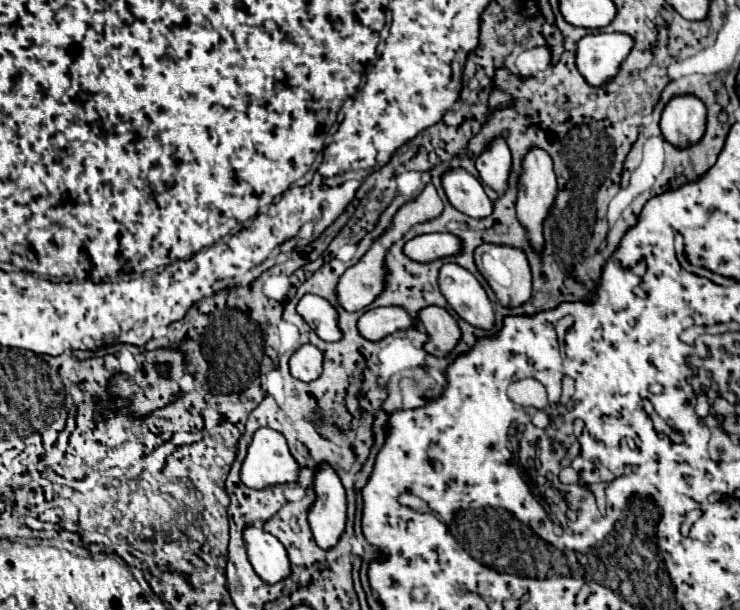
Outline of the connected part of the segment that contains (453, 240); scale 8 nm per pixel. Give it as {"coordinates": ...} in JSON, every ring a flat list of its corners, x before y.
{"coordinates":[[452,233,420,235,404,245,404,253,420,263,432,263,444,257,454,257,460,251,462,251,462,239]]}

